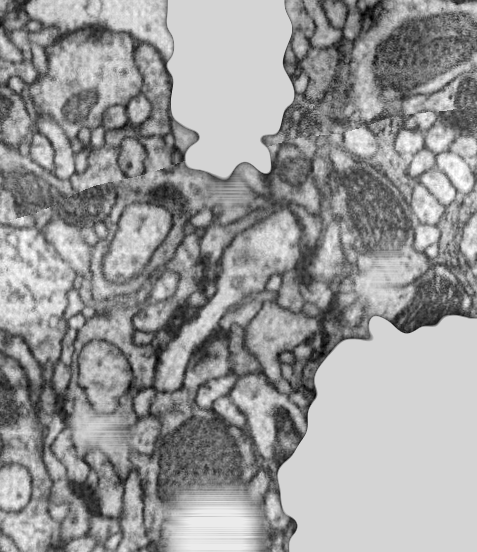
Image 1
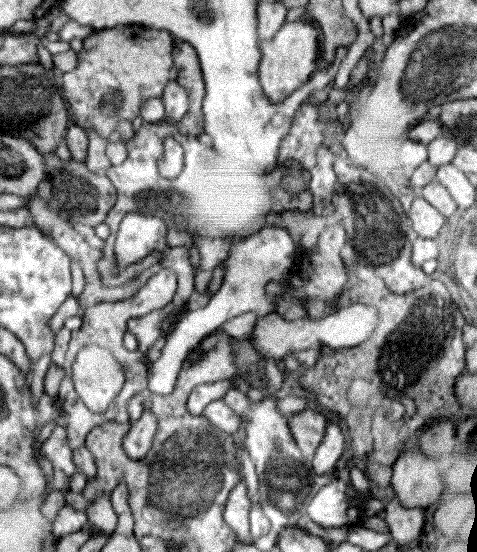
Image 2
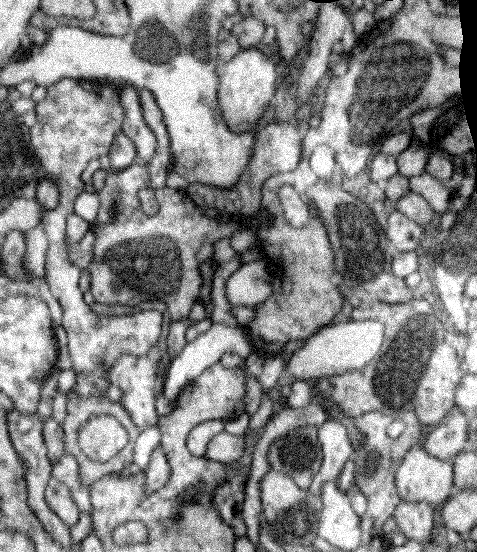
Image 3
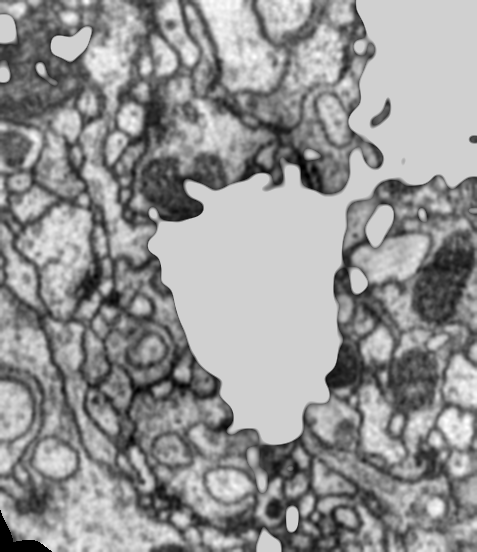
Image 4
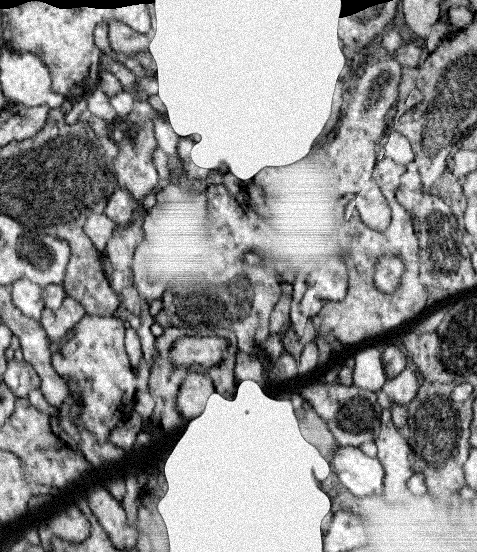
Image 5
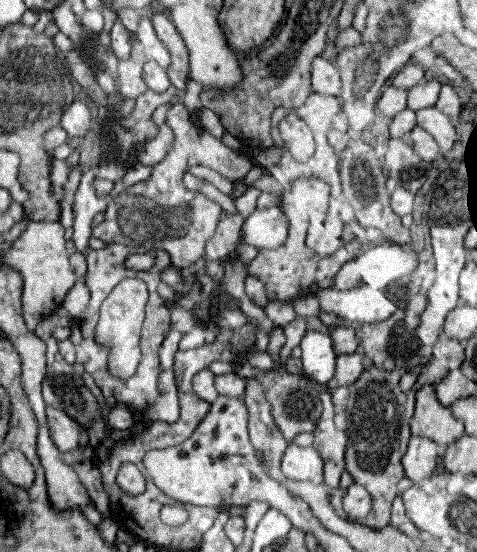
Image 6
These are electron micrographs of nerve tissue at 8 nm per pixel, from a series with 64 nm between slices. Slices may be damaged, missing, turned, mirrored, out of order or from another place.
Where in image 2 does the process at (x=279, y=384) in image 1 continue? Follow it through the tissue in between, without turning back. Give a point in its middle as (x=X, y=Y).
(x=274, y=338)

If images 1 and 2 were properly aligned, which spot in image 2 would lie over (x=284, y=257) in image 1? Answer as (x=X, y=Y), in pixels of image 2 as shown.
(x=280, y=266)

